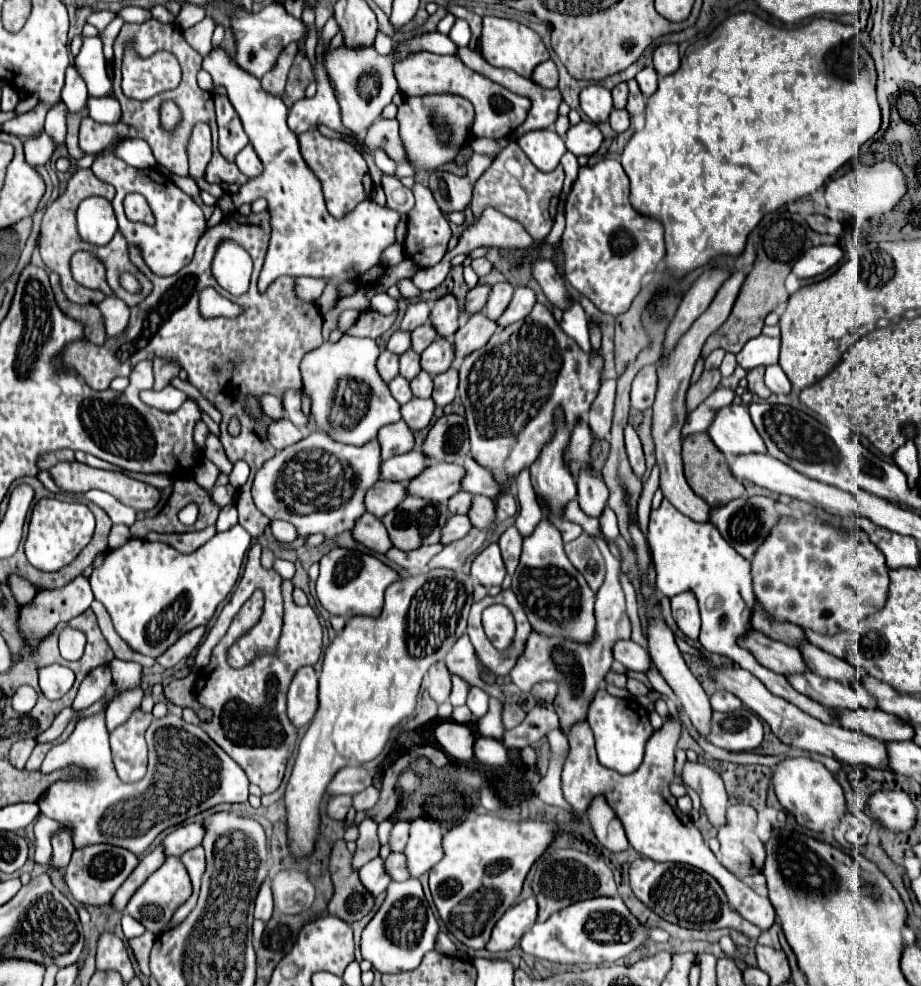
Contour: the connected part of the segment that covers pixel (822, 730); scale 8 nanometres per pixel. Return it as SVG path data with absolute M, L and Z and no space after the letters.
M710 669L710 677L712 677L714 683L720 683L726 691L734 693L762 721L766 721L770 725L772 733L782 743L786 743L790 747L798 747L802 751L834 757L840 763L848 763L848 765L856 765L856 767L868 765L872 769L890 771L890 767L888 767L888 753L886 753L886 743L884 741L874 739L874 737L870 737L866 733L858 733L858 731L846 729L846 727L842 727L836 721L830 723L830 725L824 725L822 721L810 717L808 713L804 713L796 705L788 703L786 699L772 695L752 673L748 673L744 669Z

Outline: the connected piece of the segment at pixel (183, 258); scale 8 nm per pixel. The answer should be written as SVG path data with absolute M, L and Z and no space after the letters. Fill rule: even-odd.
M114 141L100 153L96 153L94 163L92 163L92 171L94 175L104 181L114 185L116 189L116 197L112 201L116 219L118 219L118 231L124 235L124 239L128 241L128 245L134 245L140 249L140 255L144 259L144 263L150 267L152 273L166 277L166 275L174 275L178 273L182 267L186 267L194 255L196 243L204 233L206 227L206 219L202 215L202 209L190 199L186 197L186 193L182 193L182 189L178 189L170 177L166 177L162 171L154 169L136 169L126 165L120 157L114 155L114 149L120 145L120 141ZM126 193L140 193L146 197L152 213L154 213L154 227L144 225L144 223L134 223L128 221L128 217L124 215L124 207L122 207L122 199L126 197Z

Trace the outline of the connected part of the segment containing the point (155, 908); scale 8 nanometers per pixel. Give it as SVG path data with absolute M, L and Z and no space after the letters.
M168 857L164 861L164 865L160 869L156 869L140 887L138 891L130 897L128 905L126 905L126 913L132 915L136 921L140 921L142 925L146 925L148 931L160 931L170 917L174 915L174 911L192 895L192 883L188 877L188 871L184 867L184 863L180 861L180 857Z

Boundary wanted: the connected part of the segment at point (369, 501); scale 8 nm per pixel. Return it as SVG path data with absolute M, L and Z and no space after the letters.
M378 481L374 483L374 487L366 493L364 497L364 505L366 511L376 515L376 517L384 517L386 513L390 513L390 509L396 509L398 503L402 501L402 497L406 497L406 489L400 483L392 483L392 481Z

